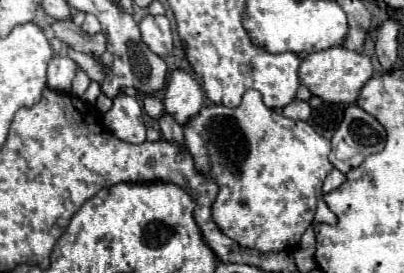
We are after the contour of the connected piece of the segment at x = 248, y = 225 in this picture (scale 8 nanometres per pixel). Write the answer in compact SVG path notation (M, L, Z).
M247 90L239 108L205 106L183 132L185 148L193 156L197 172L213 178L219 186L219 194L211 208L217 228L243 248L259 252L295 250L305 230L313 224L323 180L333 170L333 164L329 162L331 142L319 136L307 122L285 118L277 110L267 108L257 90Z

